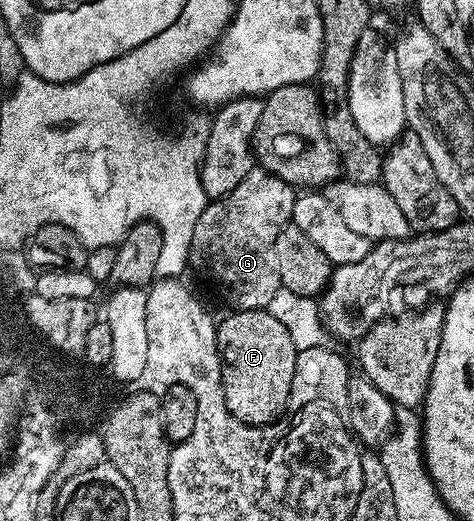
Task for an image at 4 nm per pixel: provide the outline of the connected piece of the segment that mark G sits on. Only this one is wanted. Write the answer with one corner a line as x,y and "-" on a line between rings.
255,165
248,177
244,177
244,181
240,181
240,185
232,189
232,193
209,200
204,213
200,213
200,221
196,221
196,229
192,233
189,266
195,267
208,282
215,283
219,293
231,303
231,308
239,311
266,309
276,291
282,288
274,246
280,231
294,218
295,198
295,188
280,177
268,173
263,167

